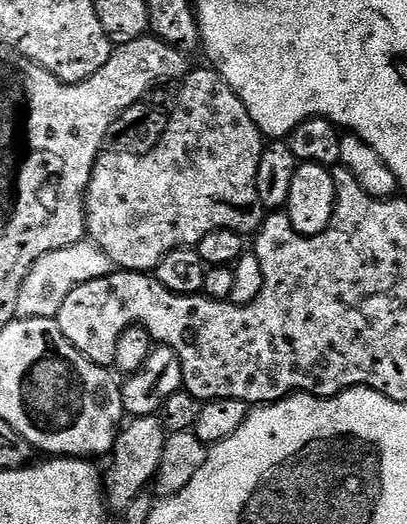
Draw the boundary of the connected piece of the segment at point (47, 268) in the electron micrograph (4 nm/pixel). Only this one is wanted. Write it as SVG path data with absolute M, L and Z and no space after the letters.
M89 240L48 252L40 256L40 260L32 264L28 276L24 276L24 288L20 288L20 296L16 299L16 315L20 318L57 318L60 304L64 304L64 296L68 296L72 288L88 280L100 280L100 276L113 274L115 269L112 260Z

